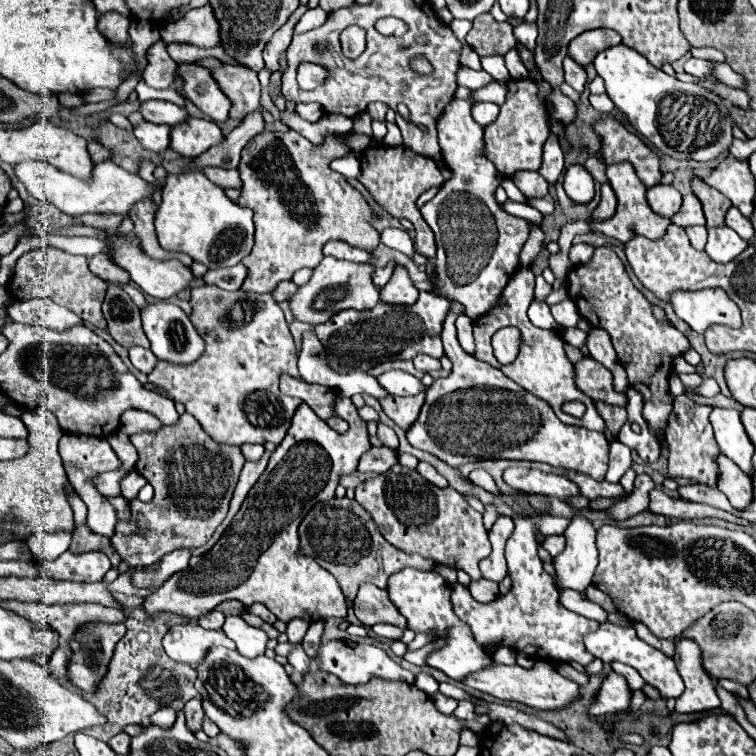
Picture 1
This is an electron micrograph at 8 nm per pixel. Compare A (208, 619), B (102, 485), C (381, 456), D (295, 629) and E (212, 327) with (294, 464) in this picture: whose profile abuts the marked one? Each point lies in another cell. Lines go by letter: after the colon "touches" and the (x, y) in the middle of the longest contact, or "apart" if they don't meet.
A: touches (204, 611)
B: apart
C: touches (360, 457)
D: touches (299, 618)
E: touches (290, 425)

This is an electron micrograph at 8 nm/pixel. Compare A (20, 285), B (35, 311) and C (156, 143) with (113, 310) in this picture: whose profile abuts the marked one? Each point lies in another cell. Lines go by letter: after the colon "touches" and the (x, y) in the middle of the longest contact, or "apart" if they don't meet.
A: touches (101, 307)
B: apart
C: apart

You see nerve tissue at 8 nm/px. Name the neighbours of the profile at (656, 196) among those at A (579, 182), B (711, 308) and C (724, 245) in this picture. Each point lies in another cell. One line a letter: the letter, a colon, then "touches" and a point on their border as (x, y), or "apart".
A: apart
B: apart
C: apart

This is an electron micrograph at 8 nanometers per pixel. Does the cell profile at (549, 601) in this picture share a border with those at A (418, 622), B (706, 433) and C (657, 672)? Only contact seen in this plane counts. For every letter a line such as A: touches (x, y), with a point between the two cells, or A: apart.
A: touches (464, 621)
B: apart
C: touches (584, 643)

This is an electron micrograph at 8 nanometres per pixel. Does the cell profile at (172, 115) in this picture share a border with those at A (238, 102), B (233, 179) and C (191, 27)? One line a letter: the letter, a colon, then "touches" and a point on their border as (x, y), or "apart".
A: apart
B: apart
C: apart

